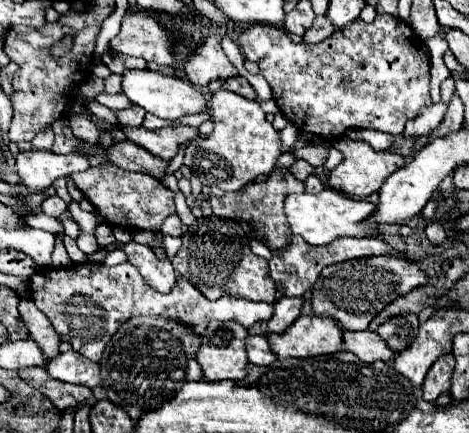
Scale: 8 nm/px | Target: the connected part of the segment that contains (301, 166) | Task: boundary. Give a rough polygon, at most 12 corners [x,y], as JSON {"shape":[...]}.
{"shape":[[297,160],[289,172],[305,180],[313,168],[305,160]]}

